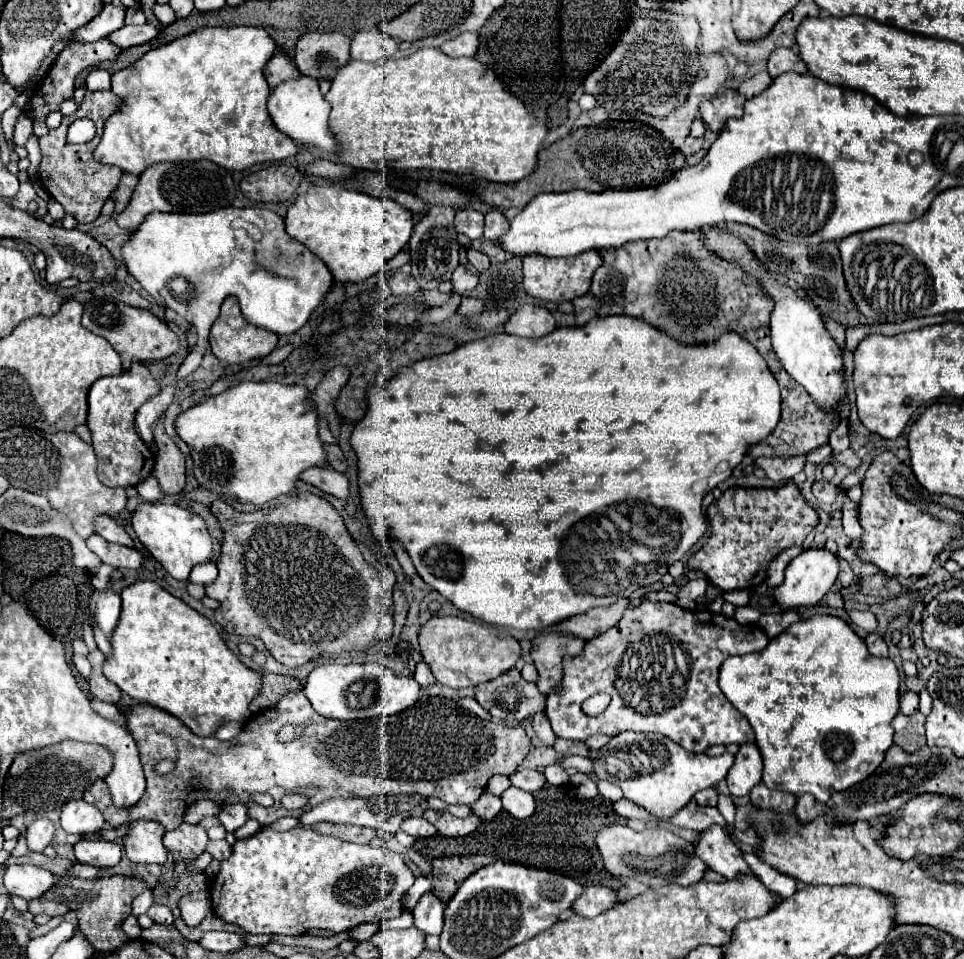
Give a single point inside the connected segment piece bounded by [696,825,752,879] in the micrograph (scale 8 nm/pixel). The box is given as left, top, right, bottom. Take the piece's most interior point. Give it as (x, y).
(717, 849)

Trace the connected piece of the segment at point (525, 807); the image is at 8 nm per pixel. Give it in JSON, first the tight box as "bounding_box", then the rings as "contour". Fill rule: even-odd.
{"bounding_box":[502,787,536,819],"contour":[[[508,787],[502,793],[502,805],[516,819],[528,819],[528,817],[532,817],[532,813],[536,809],[534,797],[518,787]]]}

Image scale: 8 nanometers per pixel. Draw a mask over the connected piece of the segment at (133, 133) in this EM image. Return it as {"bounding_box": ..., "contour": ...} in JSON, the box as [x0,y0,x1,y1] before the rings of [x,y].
{"bounding_box":[94,27,298,175],"contour":[[[206,27],[202,31],[196,31],[192,35],[186,35],[186,37],[180,37],[168,45],[162,45],[158,49],[152,49],[148,51],[142,59],[136,61],[136,65],[112,75],[112,91],[124,101],[122,103],[122,109],[116,111],[106,127],[104,127],[104,133],[102,133],[102,139],[94,151],[94,157],[96,161],[100,163],[108,163],[108,165],[116,165],[120,167],[122,171],[126,173],[132,173],[132,175],[140,175],[148,165],[154,165],[154,163],[162,163],[162,161],[200,161],[200,159],[206,159],[206,161],[212,161],[224,169],[230,169],[230,171],[242,171],[242,169],[248,169],[252,167],[254,163],[264,163],[264,161],[282,161],[282,159],[288,159],[288,157],[294,157],[298,147],[296,143],[292,143],[288,137],[280,135],[280,131],[276,131],[272,119],[270,119],[270,113],[266,109],[266,103],[268,103],[268,95],[270,95],[270,87],[264,79],[264,67],[268,65],[268,61],[274,57],[274,51],[276,51],[276,43],[274,39],[262,29],[262,27]]]}

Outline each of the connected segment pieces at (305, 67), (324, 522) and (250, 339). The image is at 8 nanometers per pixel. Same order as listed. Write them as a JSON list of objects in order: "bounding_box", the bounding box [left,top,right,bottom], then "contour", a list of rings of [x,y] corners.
[{"bounding_box":[296,33,350,79],"contour":[[[306,33],[296,43],[296,67],[312,79],[336,77],[336,71],[350,61],[350,37],[342,33]]]},{"bounding_box":[206,493,392,667],"contour":[[[296,493],[296,495],[290,495],[284,505],[278,505],[268,513],[260,513],[260,511],[242,513],[242,511],[232,509],[224,501],[214,501],[210,509],[216,515],[216,519],[220,521],[220,527],[224,531],[224,539],[222,539],[222,555],[216,563],[218,565],[218,579],[212,585],[206,585],[206,595],[220,603],[220,609],[216,611],[216,621],[228,633],[260,637],[264,641],[266,649],[272,653],[272,657],[276,661],[288,665],[288,667],[300,667],[306,661],[312,661],[312,659],[316,659],[318,655],[324,655],[324,653],[340,655],[340,653],[348,653],[348,651],[366,651],[366,649],[372,649],[378,643],[388,641],[392,637],[392,591],[386,591],[386,587],[378,579],[378,571],[374,575],[374,567],[362,557],[360,549],[356,547],[356,543],[348,535],[342,517],[338,515],[338,511],[326,499],[312,495],[312,493]]]},{"bounding_box":[210,297,278,365],"contour":[[[228,297],[222,303],[220,317],[216,319],[216,323],[212,325],[212,331],[210,331],[210,349],[220,361],[230,363],[230,365],[250,363],[250,361],[256,361],[256,359],[270,355],[276,349],[276,345],[278,345],[276,335],[272,335],[260,327],[250,327],[250,323],[246,323],[236,297]]]}]

